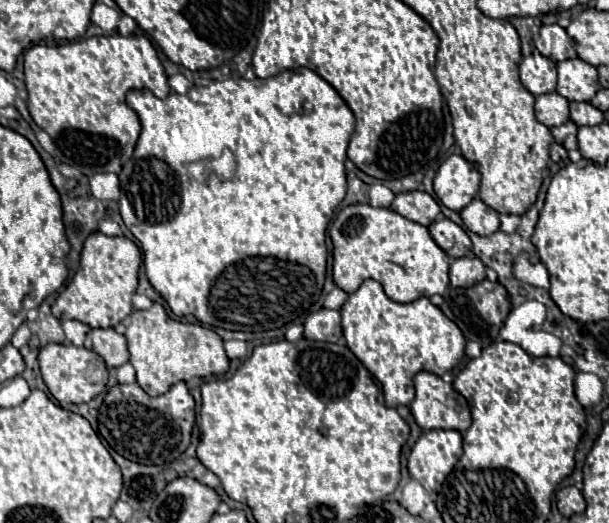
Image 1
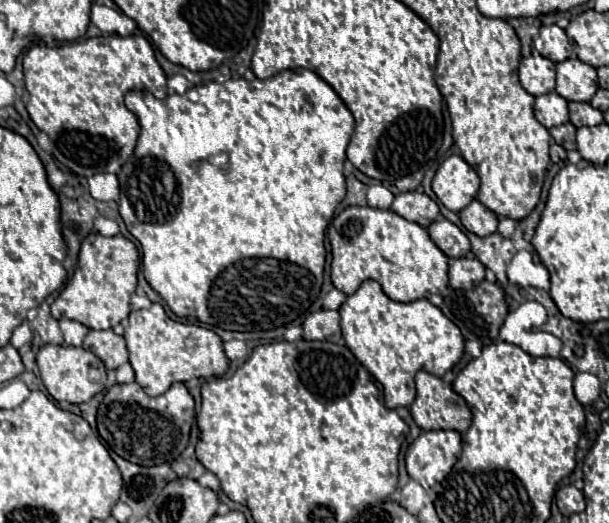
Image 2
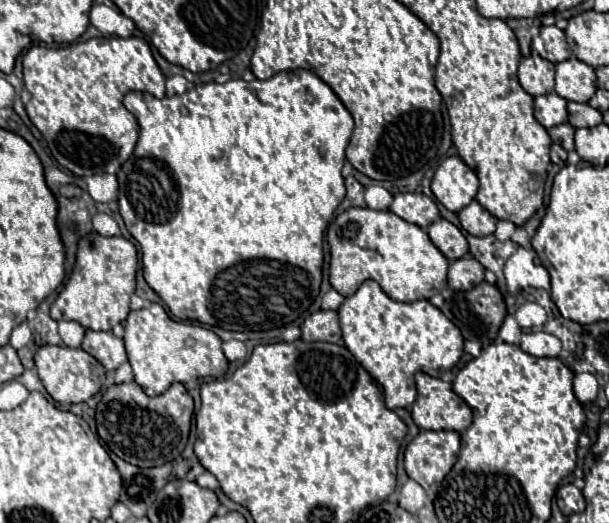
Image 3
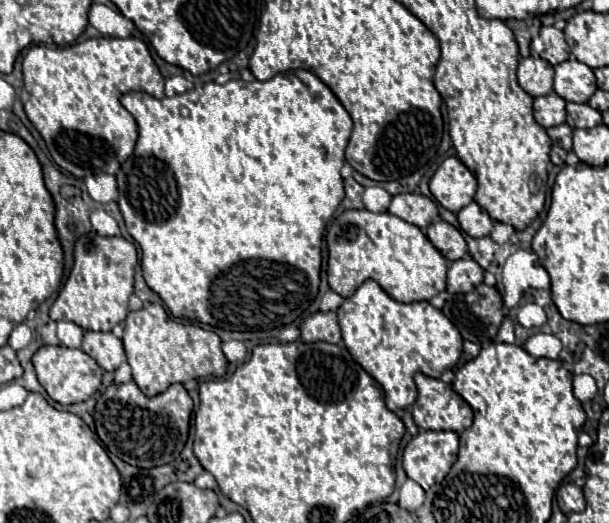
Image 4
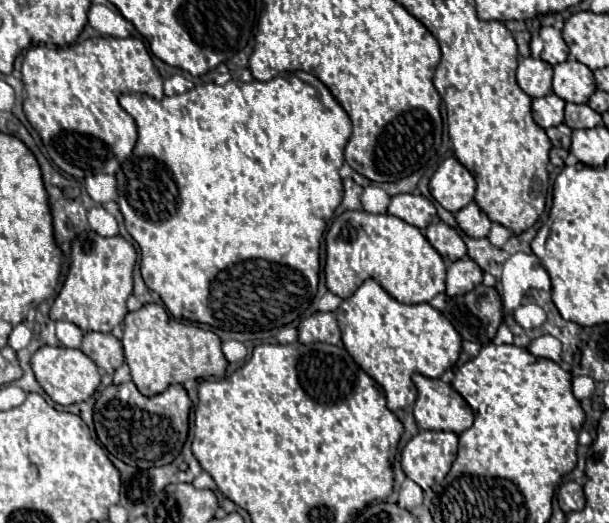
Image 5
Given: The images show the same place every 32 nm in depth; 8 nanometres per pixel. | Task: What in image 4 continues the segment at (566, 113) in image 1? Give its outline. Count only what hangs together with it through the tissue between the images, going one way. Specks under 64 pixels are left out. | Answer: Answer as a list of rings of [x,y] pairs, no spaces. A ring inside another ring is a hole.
[[[556,92],[534,98],[534,118],[540,126],[552,128],[566,120],[566,100],[562,100]]]

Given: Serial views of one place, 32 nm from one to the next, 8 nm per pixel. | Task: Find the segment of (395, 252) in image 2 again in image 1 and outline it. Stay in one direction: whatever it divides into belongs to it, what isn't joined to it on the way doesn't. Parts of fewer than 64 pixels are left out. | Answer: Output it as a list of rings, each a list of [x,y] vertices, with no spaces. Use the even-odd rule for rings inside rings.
[[[352,204],[340,210],[340,214],[334,218],[330,224],[330,238],[332,238],[332,256],[334,256],[334,282],[340,286],[344,292],[352,294],[358,290],[358,286],[366,280],[378,280],[384,286],[384,292],[390,300],[394,302],[414,302],[422,296],[432,296],[432,294],[444,294],[448,288],[448,266],[450,258],[448,254],[434,242],[430,236],[428,228],[412,222],[398,212],[390,208],[378,208],[370,204]]]

